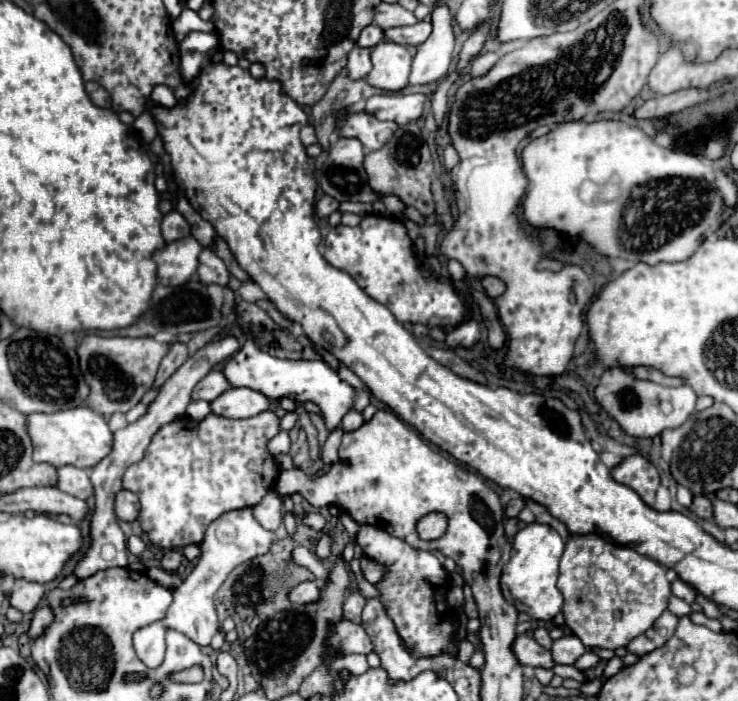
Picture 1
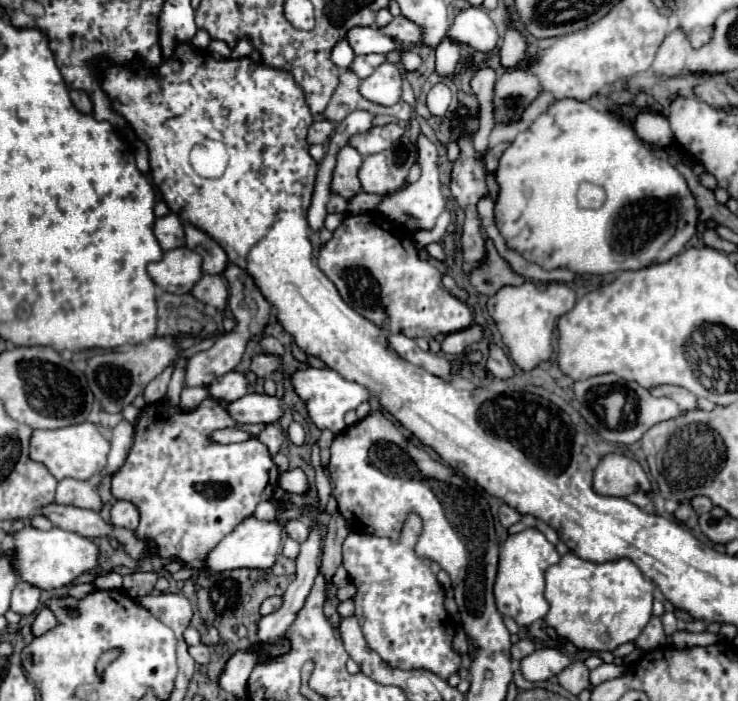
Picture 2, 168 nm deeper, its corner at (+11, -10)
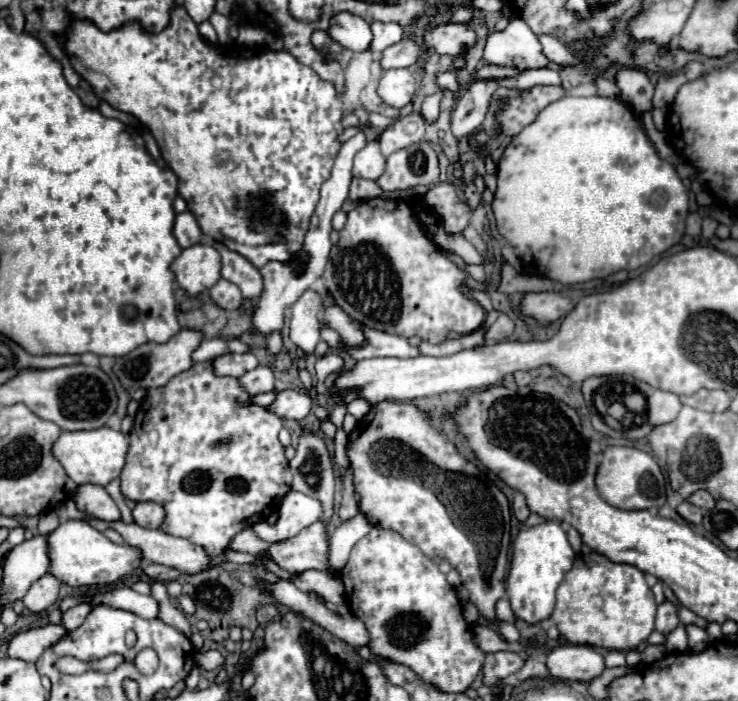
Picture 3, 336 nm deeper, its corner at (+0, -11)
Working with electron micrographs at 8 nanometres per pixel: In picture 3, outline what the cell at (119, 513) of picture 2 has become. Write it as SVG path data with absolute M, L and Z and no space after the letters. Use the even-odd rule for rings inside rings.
M136 503L136 507L132 509L132 517L134 523L144 529L158 529L164 521L164 509L160 503Z

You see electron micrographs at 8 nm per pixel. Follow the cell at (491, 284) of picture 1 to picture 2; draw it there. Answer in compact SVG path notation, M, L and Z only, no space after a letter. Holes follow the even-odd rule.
M487 238L485 244L485 258L481 264L471 272L471 286L485 296L493 296L503 286L521 286L525 282L523 276L517 276L509 264L497 254L493 242Z

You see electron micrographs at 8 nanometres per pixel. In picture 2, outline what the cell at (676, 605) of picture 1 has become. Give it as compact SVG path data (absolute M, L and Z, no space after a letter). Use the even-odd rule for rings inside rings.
M665 612L663 616L661 616L661 620L663 620L663 628L665 628L665 636L667 638L671 638L671 634L679 628L679 622L677 622L677 618L675 618L675 614L673 612Z

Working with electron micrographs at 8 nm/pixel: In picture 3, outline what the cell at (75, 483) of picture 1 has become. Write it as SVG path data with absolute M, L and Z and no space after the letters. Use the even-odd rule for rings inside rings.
M80 485L74 491L74 503L80 511L106 519L106 521L118 521L120 519L120 511L116 507L116 503L112 501L112 497L106 493L104 487L100 485Z

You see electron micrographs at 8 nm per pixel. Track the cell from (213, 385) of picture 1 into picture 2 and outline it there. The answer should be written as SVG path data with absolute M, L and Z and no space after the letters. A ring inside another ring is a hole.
M229 372L221 378L215 378L211 384L209 384L209 392L211 392L211 398L219 400L227 400L227 402L233 402L241 396L245 396L251 388L251 380L247 374L243 372Z

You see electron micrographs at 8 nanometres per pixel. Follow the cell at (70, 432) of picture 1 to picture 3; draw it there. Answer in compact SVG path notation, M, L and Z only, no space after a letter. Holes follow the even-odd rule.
M100 427L92 431L62 431L56 443L52 445L52 455L60 461L60 465L66 469L68 477L76 485L94 483L94 485L108 485L112 479L116 479L124 467L124 455L128 449L128 439L120 431L114 431L110 427Z

